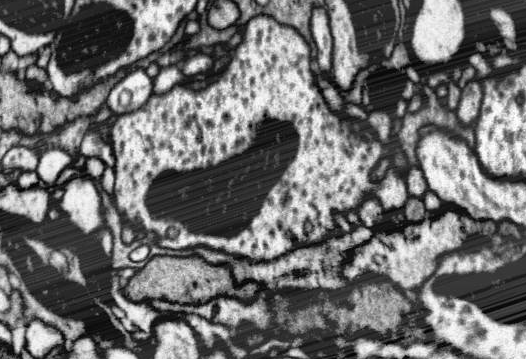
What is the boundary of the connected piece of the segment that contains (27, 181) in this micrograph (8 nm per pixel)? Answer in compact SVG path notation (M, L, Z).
M22 172L20 174L20 178L16 180L16 184L18 184L18 188L22 188L22 190L26 190L26 188L32 188L32 186L36 186L38 184L38 174L36 172Z

